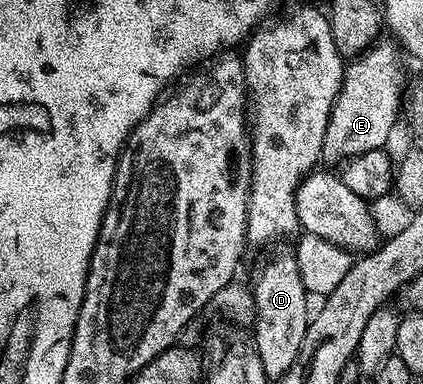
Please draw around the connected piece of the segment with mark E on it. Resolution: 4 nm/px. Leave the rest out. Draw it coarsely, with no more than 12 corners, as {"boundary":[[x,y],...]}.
{"boundary":[[380,39],[346,65],[324,165],[383,148],[404,60]]}

